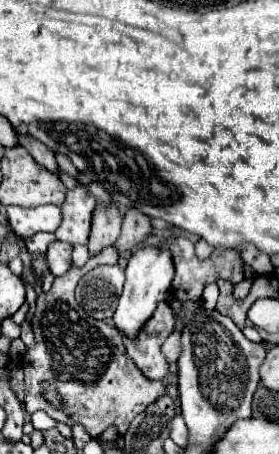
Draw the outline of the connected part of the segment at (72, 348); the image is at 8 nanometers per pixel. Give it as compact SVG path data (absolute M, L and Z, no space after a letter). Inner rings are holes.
M102 248L98 256L90 256L84 268L72 266L64 276L54 278L50 292L42 292L36 302L36 312L32 318L36 344L22 354L26 410L30 414L44 410L50 418L66 422L68 426L82 424L92 438L98 438L108 426L116 426L118 432L124 434L134 416L144 412L148 404L166 392L162 382L152 382L142 376L136 364L126 356L122 338L118 338L112 324L86 316L74 300L74 288L90 268L116 262L118 252L114 248ZM44 382L56 388L60 410L44 398Z

